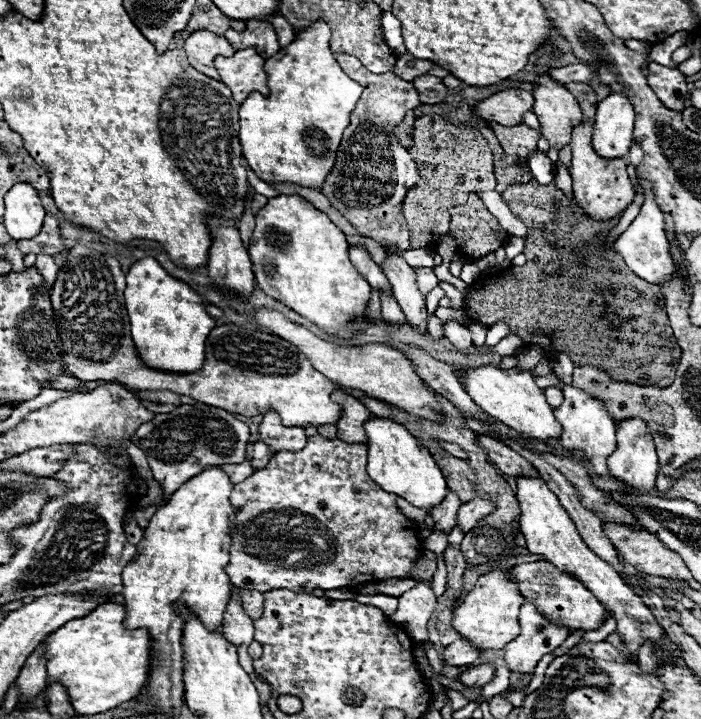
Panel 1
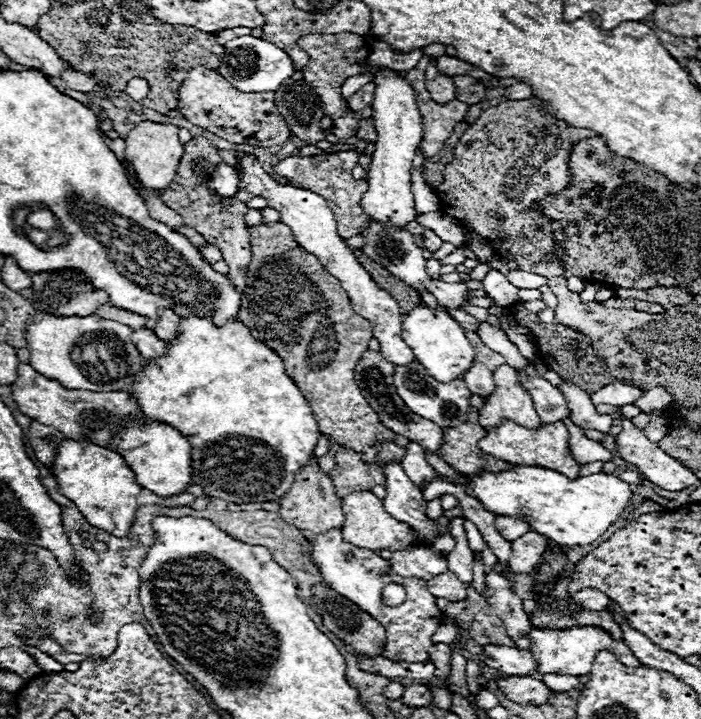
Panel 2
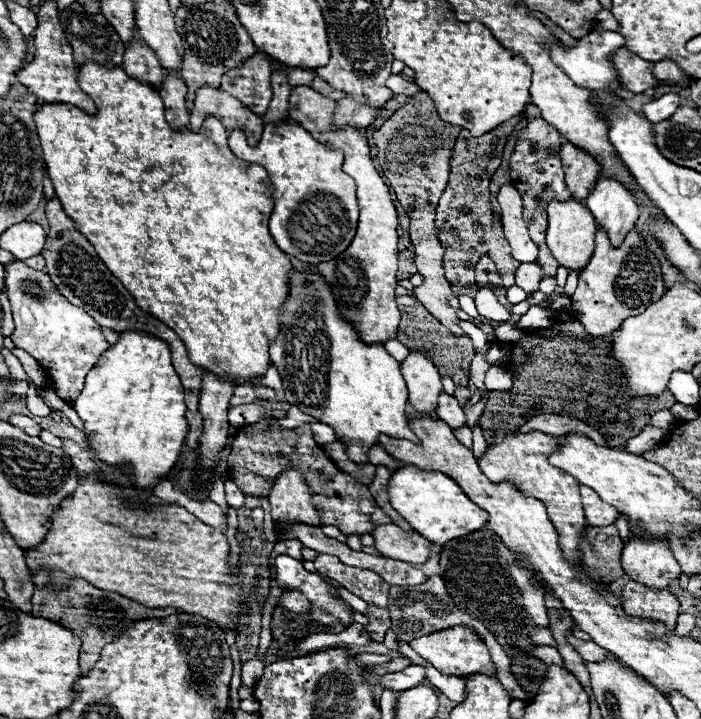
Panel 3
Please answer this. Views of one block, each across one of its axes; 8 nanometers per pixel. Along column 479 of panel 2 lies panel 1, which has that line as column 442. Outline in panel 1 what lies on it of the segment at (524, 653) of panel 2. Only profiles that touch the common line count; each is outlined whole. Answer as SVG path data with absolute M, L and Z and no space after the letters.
M458 640L450 646L446 646L442 658L446 664L450 666L468 666L472 662L476 662L480 656L480 650L476 646L472 646L468 640Z

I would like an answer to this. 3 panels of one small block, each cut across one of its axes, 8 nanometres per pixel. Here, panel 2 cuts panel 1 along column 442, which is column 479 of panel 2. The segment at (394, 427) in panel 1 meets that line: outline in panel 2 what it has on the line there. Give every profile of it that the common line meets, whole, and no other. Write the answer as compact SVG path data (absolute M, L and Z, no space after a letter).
M512 466L500 474L482 472L462 478L468 480L470 494L482 500L490 512L496 516L518 516L518 520L526 520L534 532L562 546L586 546L598 540L624 516L634 496L630 484L604 472L570 480L548 468Z

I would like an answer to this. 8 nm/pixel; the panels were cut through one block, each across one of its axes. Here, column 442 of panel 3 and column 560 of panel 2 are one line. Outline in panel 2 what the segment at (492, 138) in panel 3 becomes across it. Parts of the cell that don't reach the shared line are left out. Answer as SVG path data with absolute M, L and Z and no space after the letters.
M602 138L580 140L570 154L570 188L558 196L544 196L536 202L536 208L550 218L550 230L558 248L564 248L562 268L564 276L578 276L592 284L614 284L620 288L654 288L676 286L672 262L674 246L678 240L678 212L670 200L668 184L660 172L648 166L636 164L610 152Z

